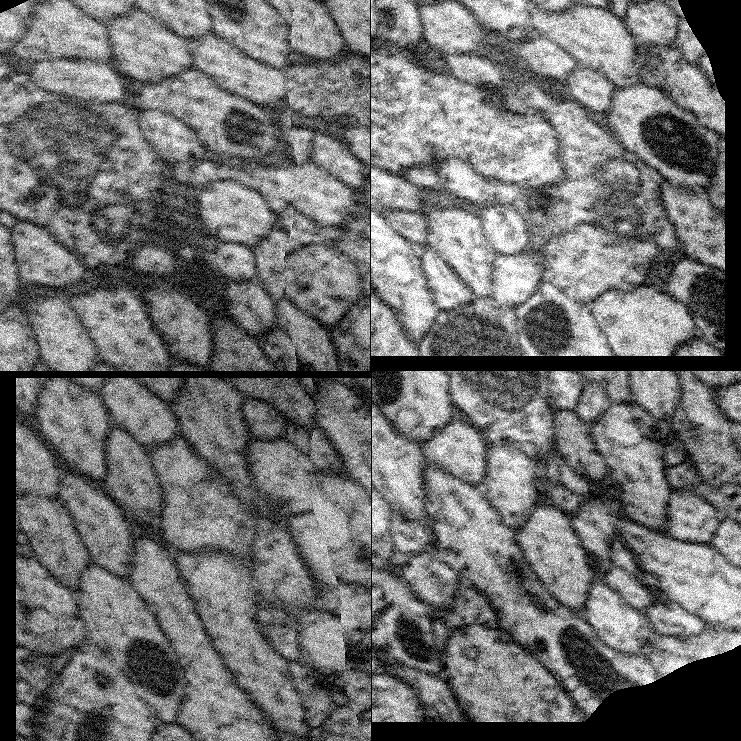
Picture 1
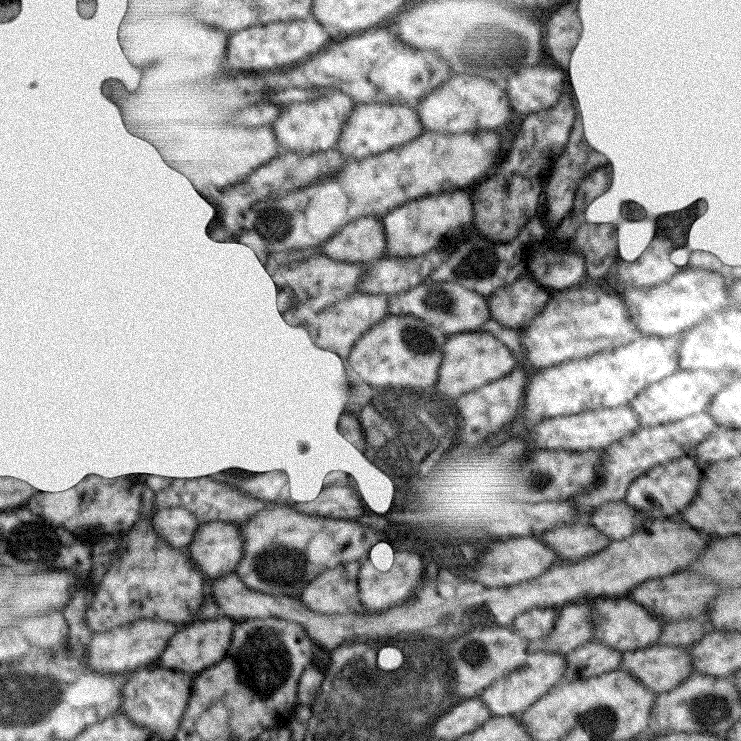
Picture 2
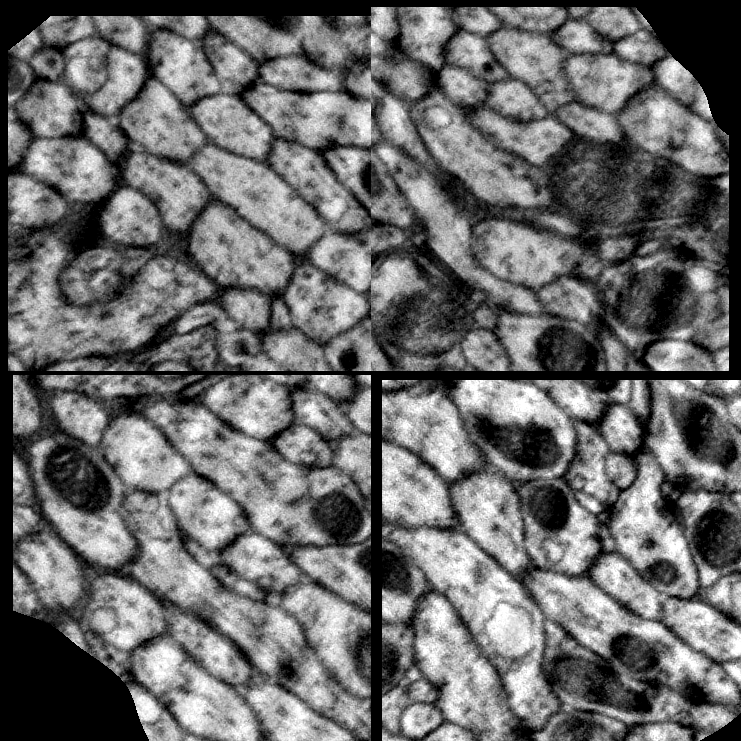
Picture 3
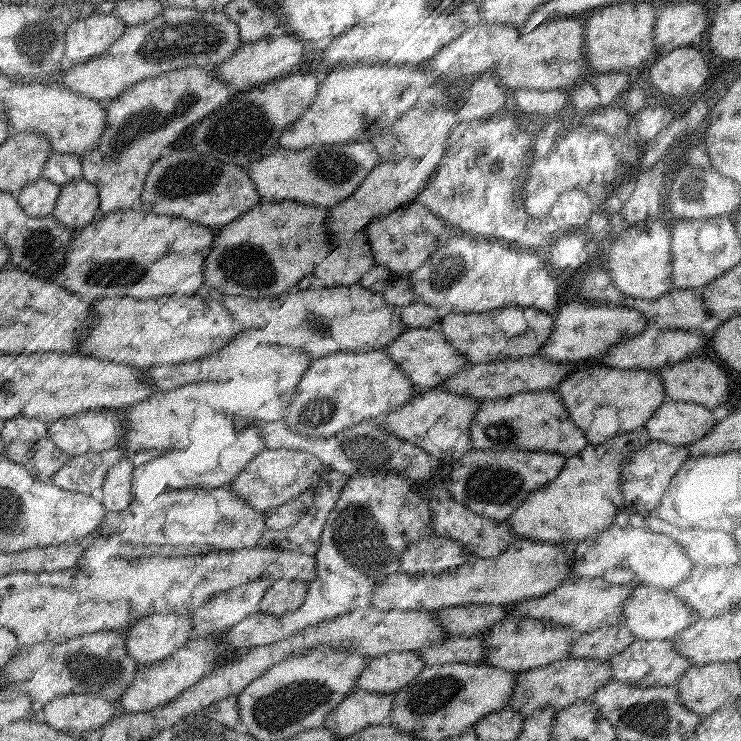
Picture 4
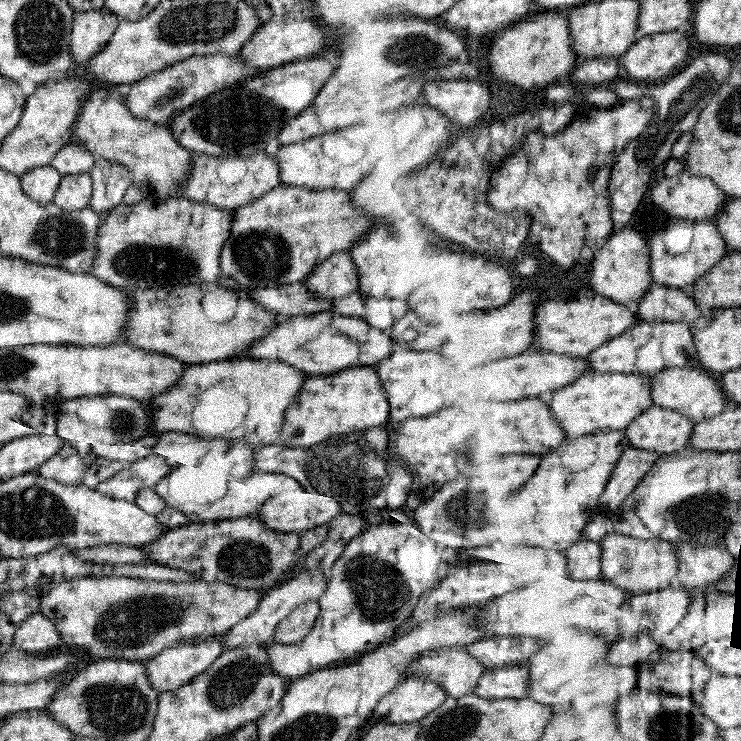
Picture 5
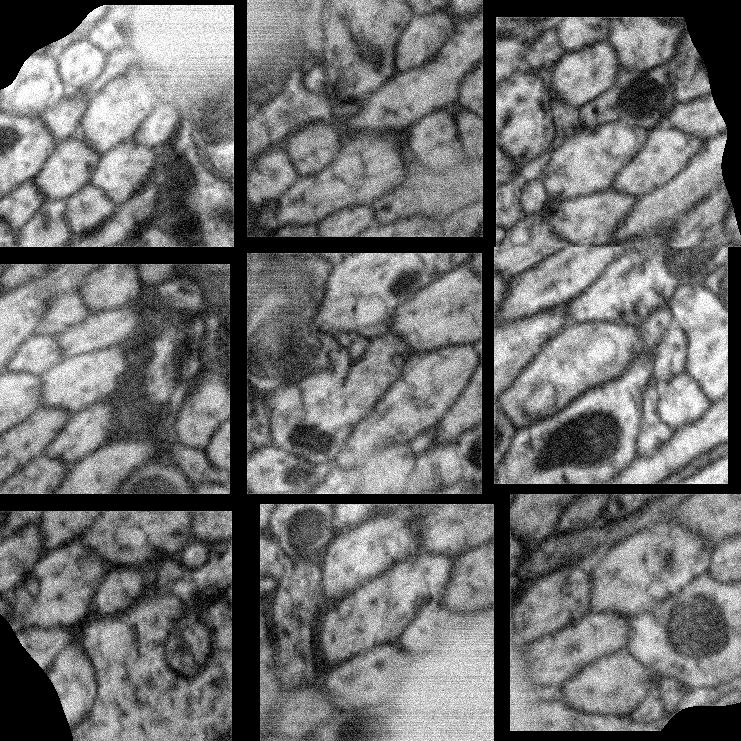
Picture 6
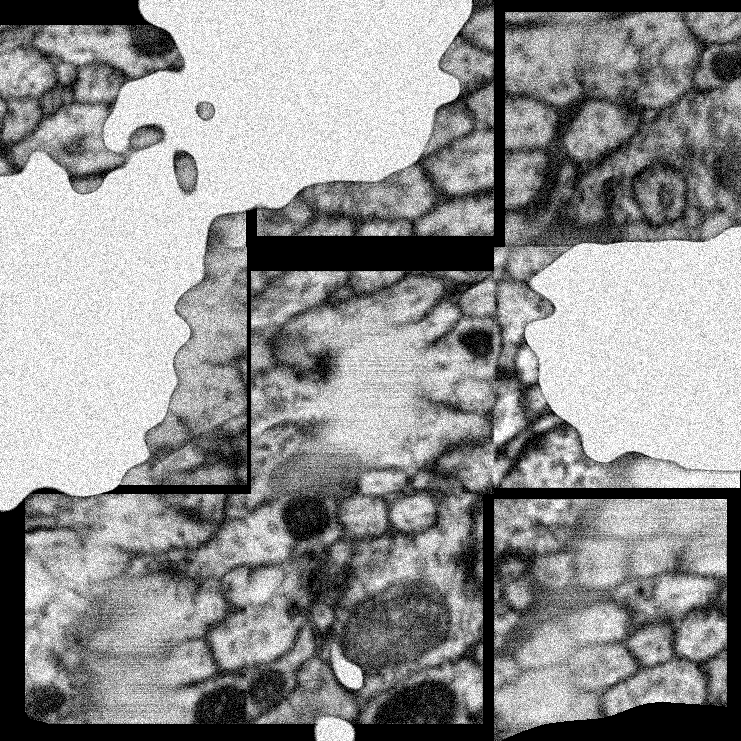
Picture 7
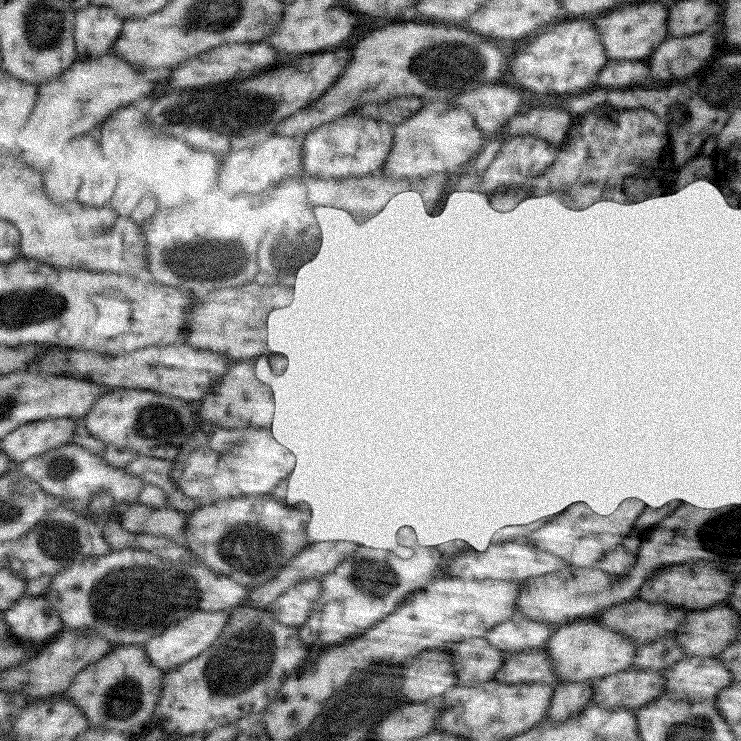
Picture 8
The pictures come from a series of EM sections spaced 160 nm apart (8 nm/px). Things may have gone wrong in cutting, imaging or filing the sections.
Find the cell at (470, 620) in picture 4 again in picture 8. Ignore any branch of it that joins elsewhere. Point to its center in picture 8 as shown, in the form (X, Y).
(517, 635)

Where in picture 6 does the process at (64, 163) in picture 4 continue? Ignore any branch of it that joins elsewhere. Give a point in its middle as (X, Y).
(652, 434)

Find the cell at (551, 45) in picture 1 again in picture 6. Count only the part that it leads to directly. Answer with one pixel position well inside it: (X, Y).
(120, 171)

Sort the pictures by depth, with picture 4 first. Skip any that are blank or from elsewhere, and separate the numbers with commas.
4, 5, 8, 3, 2, 6, 7, 1

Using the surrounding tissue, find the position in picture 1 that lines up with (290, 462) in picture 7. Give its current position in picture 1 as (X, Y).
(493, 397)

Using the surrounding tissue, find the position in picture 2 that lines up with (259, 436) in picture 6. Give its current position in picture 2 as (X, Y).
(473, 351)

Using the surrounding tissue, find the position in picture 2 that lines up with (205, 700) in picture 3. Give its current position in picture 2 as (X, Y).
(215, 10)

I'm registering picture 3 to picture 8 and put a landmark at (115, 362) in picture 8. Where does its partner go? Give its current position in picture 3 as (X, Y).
(540, 594)

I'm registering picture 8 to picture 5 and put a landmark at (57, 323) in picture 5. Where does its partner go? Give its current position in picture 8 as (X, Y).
(82, 320)

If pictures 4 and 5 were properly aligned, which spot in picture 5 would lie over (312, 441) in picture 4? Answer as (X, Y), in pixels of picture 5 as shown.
(284, 465)

